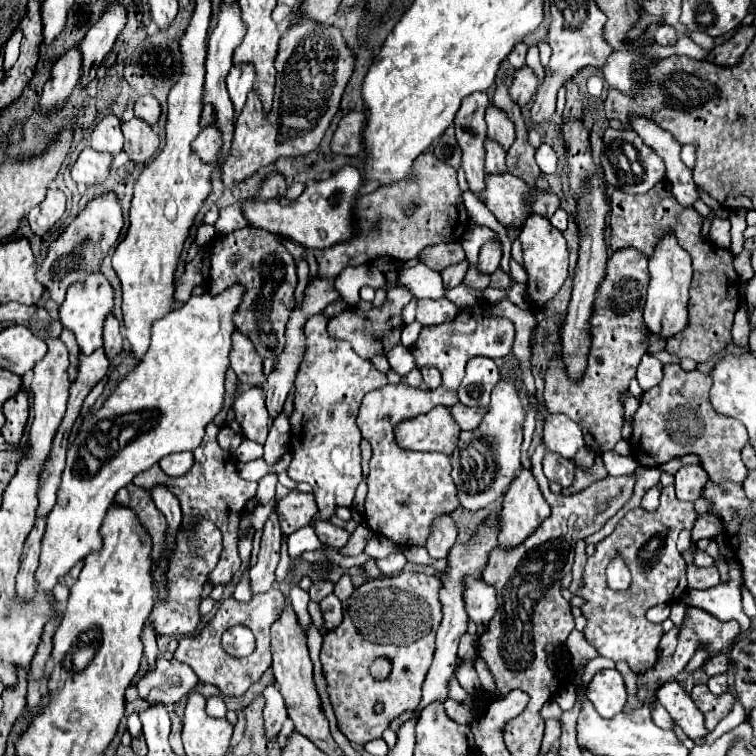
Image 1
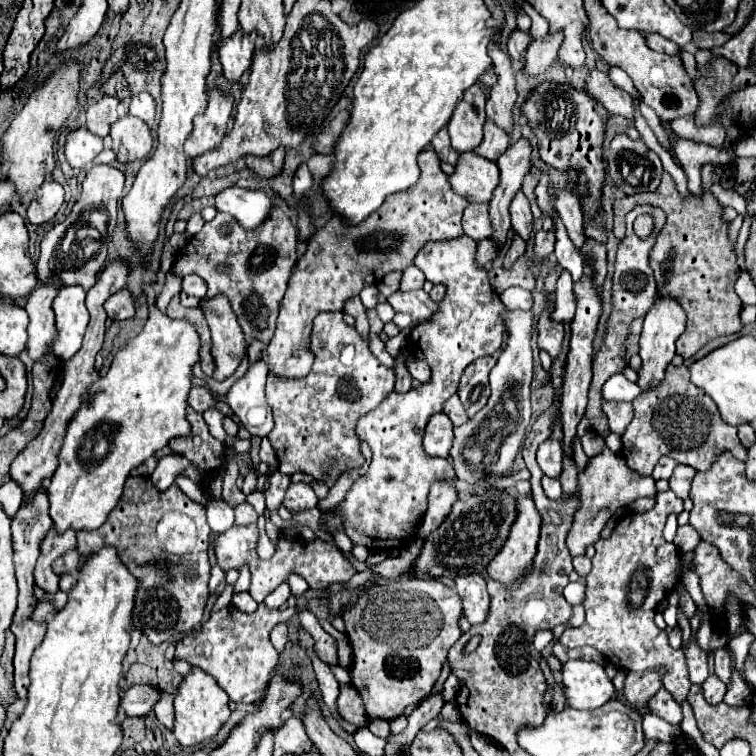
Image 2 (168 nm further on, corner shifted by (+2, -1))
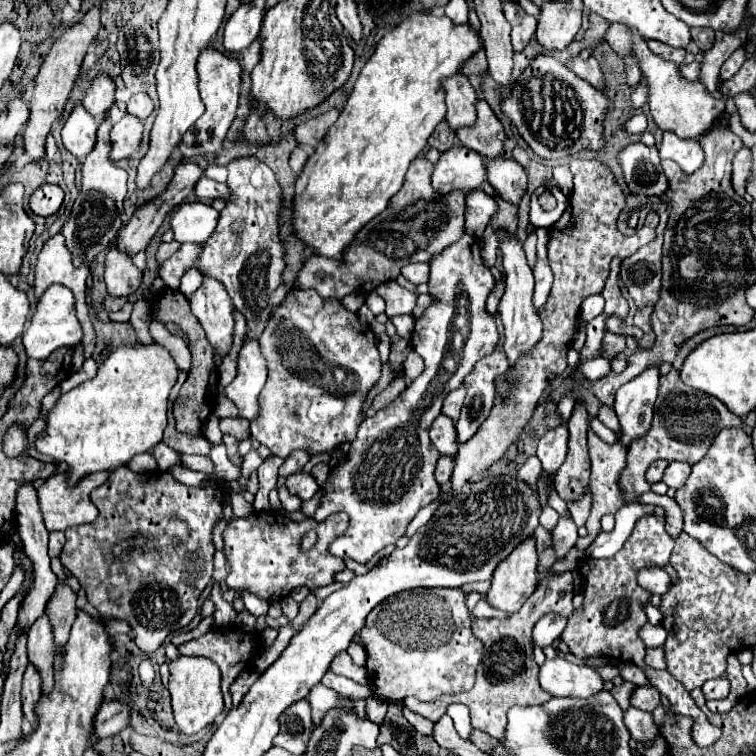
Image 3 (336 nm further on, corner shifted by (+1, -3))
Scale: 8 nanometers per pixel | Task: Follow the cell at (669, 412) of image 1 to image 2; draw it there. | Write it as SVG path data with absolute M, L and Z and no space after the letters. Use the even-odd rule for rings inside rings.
M668 365L666 379L654 391L634 399L634 419L622 435L622 455L628 467L640 475L650 475L660 457L668 455L696 471L706 471L722 451L730 451L738 459L746 459L746 449L738 439L738 429L724 423L716 403L690 383L688 367Z

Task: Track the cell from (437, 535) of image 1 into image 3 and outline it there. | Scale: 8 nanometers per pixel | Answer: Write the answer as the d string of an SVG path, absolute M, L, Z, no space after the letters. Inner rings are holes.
M439 457L437 461L437 469L435 469L435 479L437 483L443 487L449 483L451 475L453 475L453 467L455 467L455 459L453 457Z

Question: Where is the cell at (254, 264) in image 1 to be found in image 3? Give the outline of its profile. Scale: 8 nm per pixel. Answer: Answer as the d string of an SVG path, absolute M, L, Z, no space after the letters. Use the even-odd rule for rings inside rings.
M255 157L229 163L227 185L233 191L233 199L219 213L213 235L205 241L205 245L183 243L181 249L161 265L159 277L169 289L179 289L183 273L197 267L203 275L225 285L235 309L247 319L249 325L267 323L269 317L273 317L271 295L281 285L285 271L285 243L279 239L281 187L273 171Z

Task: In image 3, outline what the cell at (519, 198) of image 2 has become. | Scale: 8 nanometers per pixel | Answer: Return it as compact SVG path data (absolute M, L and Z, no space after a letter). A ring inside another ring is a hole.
M497 157L487 163L487 181L499 193L499 197L511 205L519 205L527 191L527 173L513 161Z

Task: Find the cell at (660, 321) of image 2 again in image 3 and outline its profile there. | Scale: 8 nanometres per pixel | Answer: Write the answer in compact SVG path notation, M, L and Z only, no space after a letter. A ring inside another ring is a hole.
M651 365L615 393L615 413L623 429L623 437L619 441L623 445L629 445L649 429L653 403L659 391L659 379L659 365Z

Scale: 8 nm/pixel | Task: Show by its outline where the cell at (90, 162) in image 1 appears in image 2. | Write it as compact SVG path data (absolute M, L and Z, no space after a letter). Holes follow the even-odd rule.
M78 127L66 135L66 159L72 169L88 169L100 151L102 139L86 127Z

